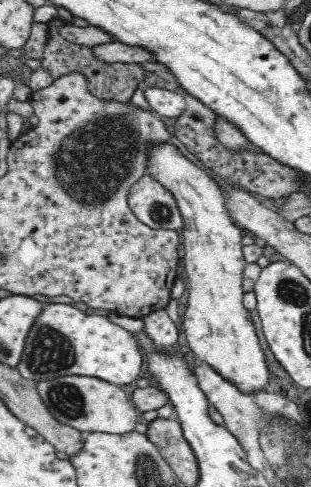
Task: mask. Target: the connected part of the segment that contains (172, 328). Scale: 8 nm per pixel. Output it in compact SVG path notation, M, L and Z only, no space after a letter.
M164 308L143 316L142 322L159 350L178 350L178 326Z

